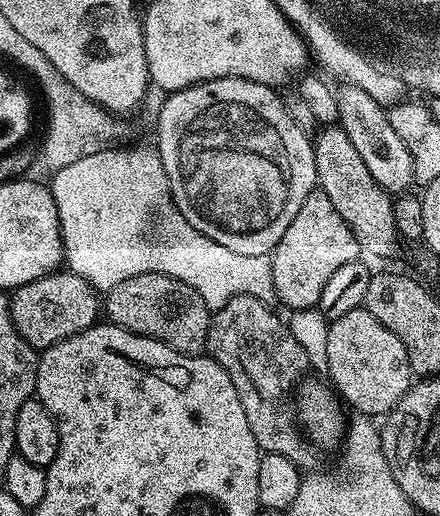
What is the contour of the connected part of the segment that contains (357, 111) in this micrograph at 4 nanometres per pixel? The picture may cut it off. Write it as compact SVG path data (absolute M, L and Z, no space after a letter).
M348 86L342 87L337 92L337 115L339 117L339 127L347 134L351 146L359 150L371 178L379 182L379 186L390 194L405 194L410 191L409 187L414 187L412 154L403 144L389 122L386 109L358 88Z

